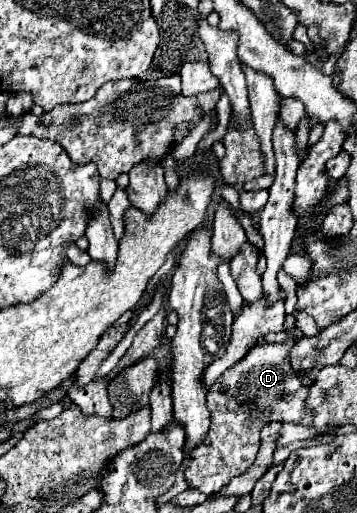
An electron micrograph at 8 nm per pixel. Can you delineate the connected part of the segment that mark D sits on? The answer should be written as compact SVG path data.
M280 344L254 346L236 366L226 370L210 386L208 410L212 424L206 440L192 452L192 464L184 472L190 488L210 496L234 476L246 472L258 454L260 428L264 424L274 420L290 424L312 422L312 414L304 410L312 382L308 378L298 378L298 374L290 370L288 350L288 346Z

